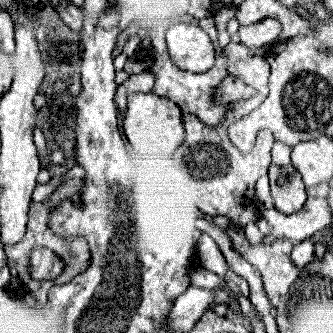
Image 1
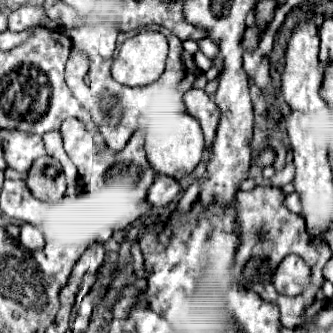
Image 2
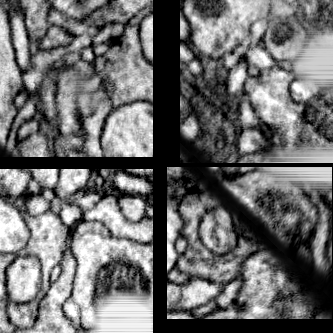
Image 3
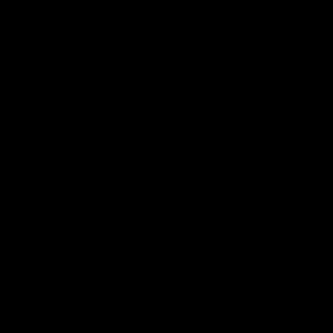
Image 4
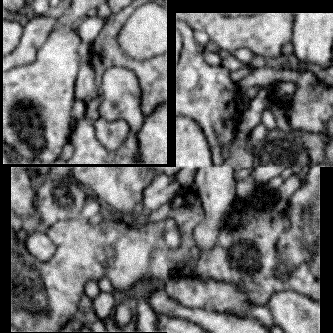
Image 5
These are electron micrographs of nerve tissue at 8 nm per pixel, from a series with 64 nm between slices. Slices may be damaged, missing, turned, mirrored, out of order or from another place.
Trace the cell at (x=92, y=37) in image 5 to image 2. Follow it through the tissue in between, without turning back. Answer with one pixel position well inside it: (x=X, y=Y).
(x=106, y=39)

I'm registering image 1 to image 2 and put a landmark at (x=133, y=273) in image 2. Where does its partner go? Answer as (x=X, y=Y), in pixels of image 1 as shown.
(x=197, y=260)

